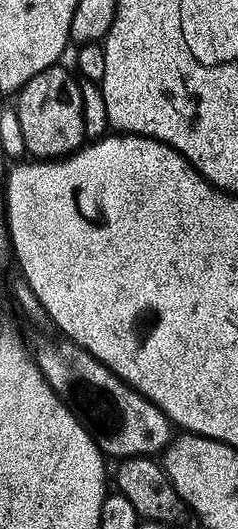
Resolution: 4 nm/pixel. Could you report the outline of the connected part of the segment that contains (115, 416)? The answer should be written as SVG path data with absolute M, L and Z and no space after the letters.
M58 337L55 343L42 343L33 352L33 357L38 362L40 373L52 385L52 389L63 399L70 411L84 425L84 429L96 441L96 445L102 450L103 456L115 455L115 460L130 459L133 455L153 456L161 452L172 438L172 424L170 418L157 407L148 397L144 397L134 387L127 387L126 382L112 369L108 369L92 353L88 353L80 345L76 345L71 339Z

